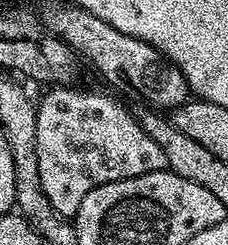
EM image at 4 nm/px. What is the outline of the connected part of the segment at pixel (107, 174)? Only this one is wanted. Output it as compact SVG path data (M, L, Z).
M74 85L48 89L48 94L38 99L35 112L41 188L45 188L55 213L68 220L74 219L81 200L93 188L167 169L165 152L157 148L153 136L141 128L138 117L130 114L118 97L75 89Z

